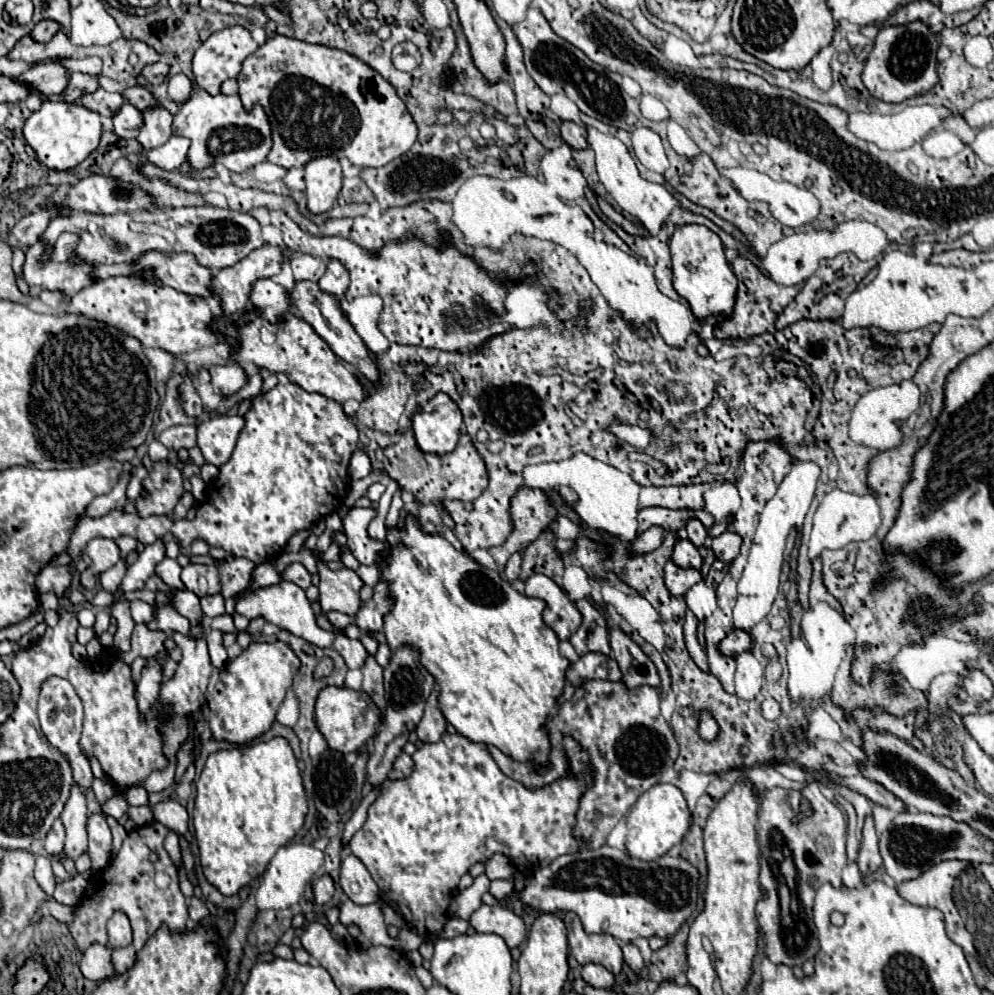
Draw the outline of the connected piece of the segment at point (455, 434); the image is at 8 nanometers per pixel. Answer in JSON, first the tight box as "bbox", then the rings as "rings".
{"bbox":[413,392,463,452],"rings":[[[439,392],[413,414],[413,430],[423,452],[453,452],[463,430],[463,414],[453,398]]]}

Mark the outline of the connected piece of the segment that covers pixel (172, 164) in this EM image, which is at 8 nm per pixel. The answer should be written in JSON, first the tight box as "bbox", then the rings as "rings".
{"bbox":[147,134,189,170],"rings":[[[173,134],[167,140],[167,144],[149,150],[147,156],[149,156],[151,164],[155,164],[163,170],[177,170],[187,160],[187,152],[189,152],[189,140]]]}

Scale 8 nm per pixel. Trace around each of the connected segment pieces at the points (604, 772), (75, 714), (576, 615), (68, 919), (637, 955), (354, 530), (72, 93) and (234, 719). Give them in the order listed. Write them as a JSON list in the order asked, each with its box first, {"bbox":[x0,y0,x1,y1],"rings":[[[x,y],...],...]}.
[{"bbox":[489,680,679,848],"rings":[[[587,680],[583,682],[571,700],[559,706],[559,712],[547,724],[551,728],[553,740],[553,770],[547,774],[537,774],[527,768],[527,764],[515,764],[509,756],[503,756],[499,748],[489,748],[493,760],[501,768],[501,772],[529,790],[537,790],[553,784],[555,780],[569,774],[569,756],[563,748],[563,738],[571,736],[577,740],[583,752],[589,754],[589,778],[591,784],[585,788],[579,810],[577,824],[573,828],[573,836],[585,840],[583,848],[599,848],[607,842],[607,836],[617,826],[617,822],[627,814],[627,810],[635,804],[635,800],[655,786],[663,772],[675,764],[679,756],[679,744],[675,740],[673,728],[661,716],[661,698],[659,690],[651,686],[627,688],[623,680]]]},{"bbox":[39,676,93,794],"rings":[[[53,676],[51,680],[43,682],[41,694],[39,694],[39,722],[41,722],[41,730],[47,736],[47,740],[51,742],[51,746],[59,748],[69,758],[71,768],[73,768],[75,784],[81,788],[83,794],[87,794],[87,790],[93,784],[93,772],[91,772],[87,756],[83,756],[83,750],[79,748],[81,722],[83,722],[83,704],[81,704],[75,688],[67,680]]]},{"bbox":[525,574,583,640],"rings":[[[533,574],[525,580],[525,594],[529,598],[539,598],[547,604],[543,618],[555,630],[559,640],[567,640],[581,624],[583,616],[577,610],[575,602],[547,576]]]},{"bbox":[45,900,75,924],"rings":[[[55,900],[45,901],[45,904],[49,906],[49,912],[63,924],[71,924],[75,920],[75,904],[73,906],[65,906],[65,904],[59,904]]]},{"bbox":[623,942,645,974],"rings":[[[633,942],[623,944],[623,958],[625,958],[625,962],[631,966],[631,970],[633,970],[635,974],[641,974],[641,970],[645,968],[645,960],[643,960],[639,948],[637,948]]]},{"bbox":[341,508,387,564],"rings":[[[349,508],[349,512],[345,516],[341,516],[343,522],[343,532],[347,536],[347,546],[351,548],[351,552],[355,554],[355,558],[365,564],[377,564],[381,560],[381,554],[387,550],[385,542],[373,542],[367,534],[367,526],[369,522],[377,516],[377,512],[373,508]]]},{"bbox":[67,72,99,102],"rings":[[[75,72],[75,74],[71,74],[71,82],[69,82],[69,88],[67,88],[67,92],[69,92],[67,102],[77,102],[83,94],[95,92],[97,88],[99,88],[99,76]]]},{"bbox":[209,642,299,744],"rings":[[[251,642],[247,650],[243,650],[235,660],[229,660],[221,670],[219,682],[215,686],[211,698],[211,712],[209,712],[209,728],[215,740],[225,740],[231,744],[247,744],[259,736],[263,736],[271,724],[275,722],[275,714],[285,698],[285,692],[291,688],[291,680],[299,668],[299,658],[293,650],[283,642]]]}]

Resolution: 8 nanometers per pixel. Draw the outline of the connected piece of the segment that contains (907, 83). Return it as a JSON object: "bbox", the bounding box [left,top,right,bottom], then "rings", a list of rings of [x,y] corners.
{"bbox":[861,20,939,102],"rings":[[[921,20],[909,22],[905,26],[883,26],[875,38],[873,52],[865,60],[861,78],[871,96],[883,102],[903,102],[907,98],[927,94],[939,82],[937,50],[939,36],[933,34]]]}

